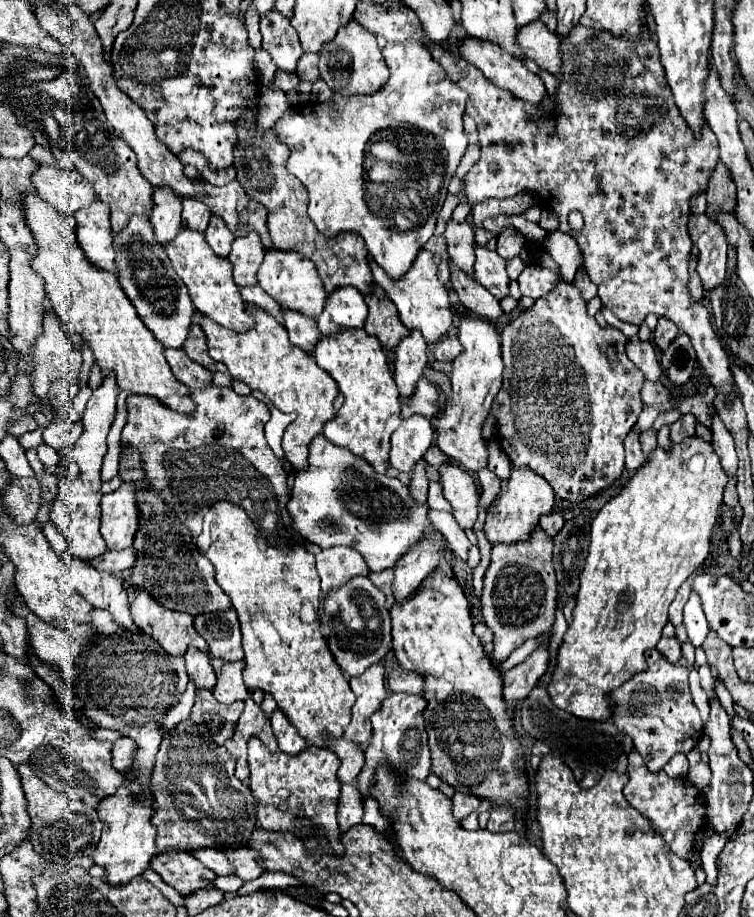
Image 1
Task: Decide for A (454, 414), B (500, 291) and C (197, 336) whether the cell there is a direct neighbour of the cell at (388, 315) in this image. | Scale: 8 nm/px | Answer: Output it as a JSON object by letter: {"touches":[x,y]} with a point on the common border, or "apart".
{"A":"apart","B":"apart","C":"apart"}

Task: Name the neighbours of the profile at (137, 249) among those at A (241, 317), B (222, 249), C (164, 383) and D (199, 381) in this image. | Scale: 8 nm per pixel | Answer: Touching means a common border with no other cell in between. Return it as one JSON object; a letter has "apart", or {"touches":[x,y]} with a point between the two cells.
{"A":{"touches":[180,278]},"B":"apart","C":{"touches":[137,312]},"D":{"touches":[173,348]}}

